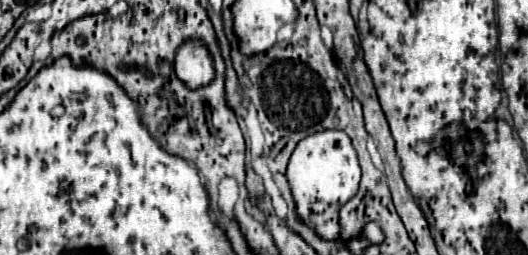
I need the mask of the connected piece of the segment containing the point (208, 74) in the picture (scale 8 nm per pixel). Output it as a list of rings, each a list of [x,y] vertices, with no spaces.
[[[184,39],[174,59],[174,71],[190,89],[206,87],[214,79],[214,59],[208,45],[200,39]]]

